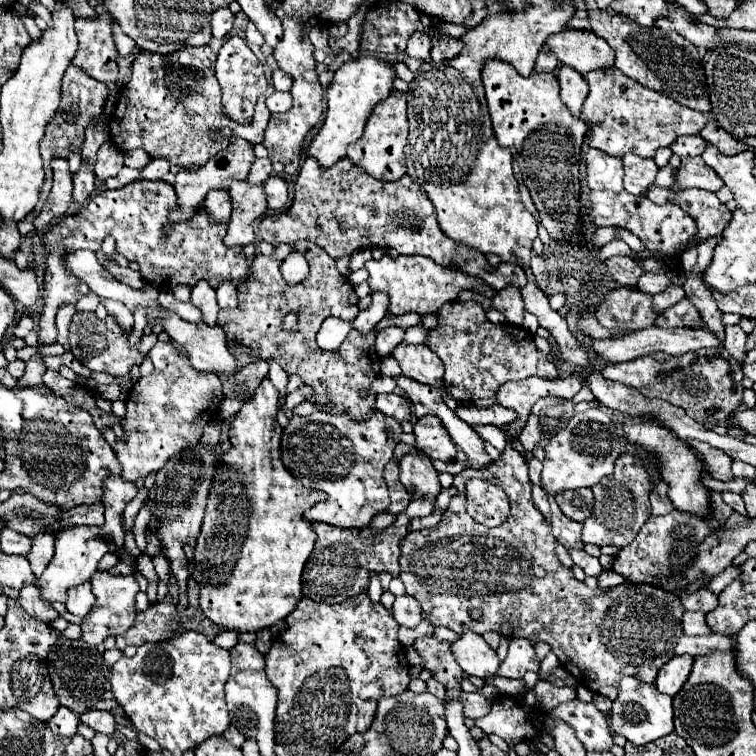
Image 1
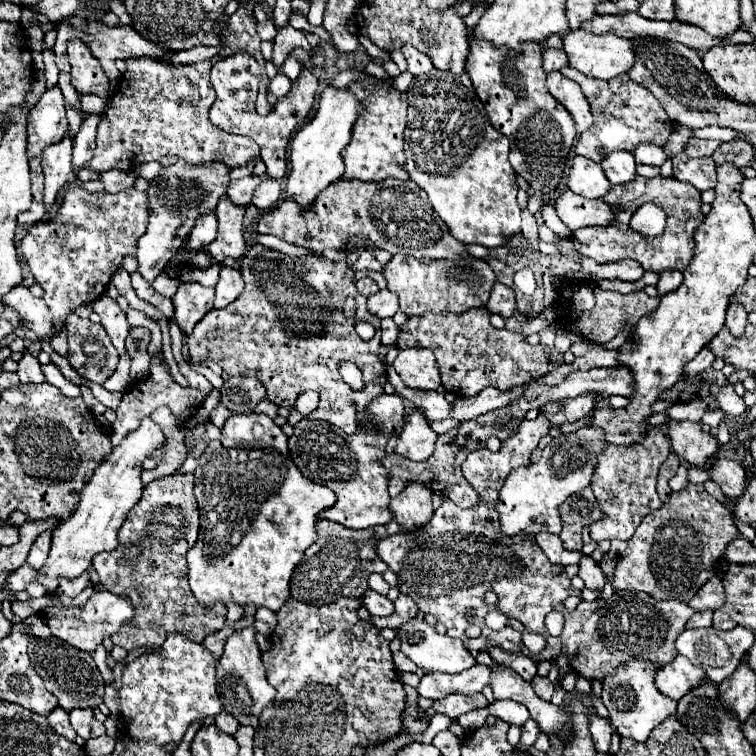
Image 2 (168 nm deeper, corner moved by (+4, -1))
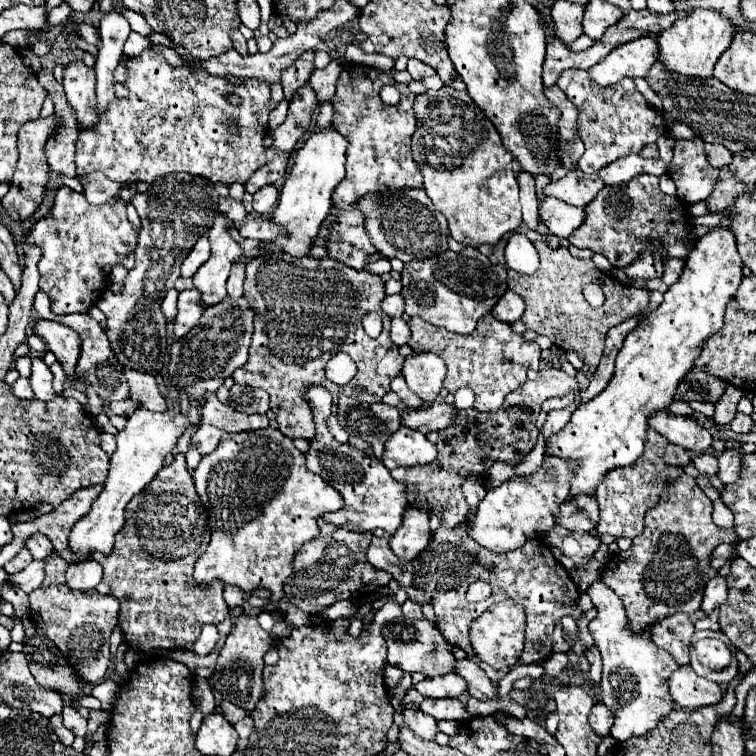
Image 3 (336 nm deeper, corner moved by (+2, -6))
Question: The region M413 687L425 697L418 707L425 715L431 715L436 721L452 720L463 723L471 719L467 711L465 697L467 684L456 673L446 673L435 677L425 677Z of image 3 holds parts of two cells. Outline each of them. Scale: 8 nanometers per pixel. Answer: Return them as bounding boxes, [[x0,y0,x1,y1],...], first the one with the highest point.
[[413,673,467,699],[418,698,471,723]]

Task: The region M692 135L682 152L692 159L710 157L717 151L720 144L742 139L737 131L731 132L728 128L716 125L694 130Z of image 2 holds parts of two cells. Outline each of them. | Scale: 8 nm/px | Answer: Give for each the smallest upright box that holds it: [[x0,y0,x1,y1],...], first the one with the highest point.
[[693,126,742,142],[683,138,722,159]]

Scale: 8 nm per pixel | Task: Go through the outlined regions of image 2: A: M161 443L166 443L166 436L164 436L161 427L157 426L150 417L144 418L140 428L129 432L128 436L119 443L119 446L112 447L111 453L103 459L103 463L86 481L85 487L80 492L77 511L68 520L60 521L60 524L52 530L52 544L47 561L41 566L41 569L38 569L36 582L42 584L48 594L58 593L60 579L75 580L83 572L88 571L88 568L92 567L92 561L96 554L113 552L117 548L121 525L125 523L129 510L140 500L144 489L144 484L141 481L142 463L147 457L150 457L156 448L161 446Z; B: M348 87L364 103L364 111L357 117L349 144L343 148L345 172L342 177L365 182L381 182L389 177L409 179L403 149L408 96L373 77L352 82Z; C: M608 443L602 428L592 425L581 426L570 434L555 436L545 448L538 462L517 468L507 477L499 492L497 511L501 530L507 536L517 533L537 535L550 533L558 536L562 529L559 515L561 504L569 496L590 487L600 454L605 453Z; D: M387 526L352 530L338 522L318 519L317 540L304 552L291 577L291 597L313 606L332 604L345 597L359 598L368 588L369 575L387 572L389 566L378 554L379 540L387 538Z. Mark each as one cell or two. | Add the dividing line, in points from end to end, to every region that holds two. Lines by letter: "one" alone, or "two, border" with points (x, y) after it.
A: one
B: one
C: one
D: one

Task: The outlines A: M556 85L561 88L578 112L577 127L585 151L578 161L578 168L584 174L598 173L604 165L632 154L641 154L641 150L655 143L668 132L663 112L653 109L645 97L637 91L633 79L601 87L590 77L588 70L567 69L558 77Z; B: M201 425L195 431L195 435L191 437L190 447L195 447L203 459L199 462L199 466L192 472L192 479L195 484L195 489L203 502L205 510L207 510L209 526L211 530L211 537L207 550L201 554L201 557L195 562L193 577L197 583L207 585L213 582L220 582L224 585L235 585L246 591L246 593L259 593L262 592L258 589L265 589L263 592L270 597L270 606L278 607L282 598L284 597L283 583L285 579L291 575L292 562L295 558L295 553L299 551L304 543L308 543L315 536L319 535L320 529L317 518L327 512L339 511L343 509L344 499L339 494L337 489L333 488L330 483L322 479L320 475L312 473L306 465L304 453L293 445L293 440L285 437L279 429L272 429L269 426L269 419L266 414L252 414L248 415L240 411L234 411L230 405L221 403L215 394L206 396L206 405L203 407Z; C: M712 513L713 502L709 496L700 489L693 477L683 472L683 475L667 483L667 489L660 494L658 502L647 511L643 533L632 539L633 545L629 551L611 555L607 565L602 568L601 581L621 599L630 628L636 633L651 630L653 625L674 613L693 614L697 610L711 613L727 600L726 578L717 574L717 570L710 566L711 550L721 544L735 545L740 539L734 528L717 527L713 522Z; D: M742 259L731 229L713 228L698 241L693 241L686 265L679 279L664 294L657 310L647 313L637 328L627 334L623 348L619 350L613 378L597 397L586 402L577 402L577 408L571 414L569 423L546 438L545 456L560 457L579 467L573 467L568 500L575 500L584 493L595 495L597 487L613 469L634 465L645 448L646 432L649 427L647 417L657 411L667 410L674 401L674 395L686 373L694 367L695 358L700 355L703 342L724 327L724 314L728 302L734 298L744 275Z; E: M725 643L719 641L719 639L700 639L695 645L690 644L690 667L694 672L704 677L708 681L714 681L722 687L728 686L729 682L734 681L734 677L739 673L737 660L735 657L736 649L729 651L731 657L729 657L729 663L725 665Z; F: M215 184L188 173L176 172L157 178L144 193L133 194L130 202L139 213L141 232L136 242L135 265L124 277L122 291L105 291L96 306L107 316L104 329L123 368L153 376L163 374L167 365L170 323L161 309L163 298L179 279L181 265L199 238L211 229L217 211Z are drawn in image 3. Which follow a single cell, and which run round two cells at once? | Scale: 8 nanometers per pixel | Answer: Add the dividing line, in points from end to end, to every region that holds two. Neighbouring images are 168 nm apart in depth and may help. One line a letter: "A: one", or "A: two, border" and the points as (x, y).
A: one
B: two, border (268, 426), (257, 430), (236, 433), (227, 432), (218, 441), (214, 450), (203, 456)
C: two, border (716, 573), (704, 585), (700, 609)
D: one
E: one
F: one

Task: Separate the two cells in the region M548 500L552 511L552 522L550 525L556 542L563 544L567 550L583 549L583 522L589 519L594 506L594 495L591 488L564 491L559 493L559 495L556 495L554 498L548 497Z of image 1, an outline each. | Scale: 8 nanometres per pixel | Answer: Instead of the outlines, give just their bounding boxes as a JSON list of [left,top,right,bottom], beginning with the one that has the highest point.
[[554,488,594,524],[548,497,583,550]]

